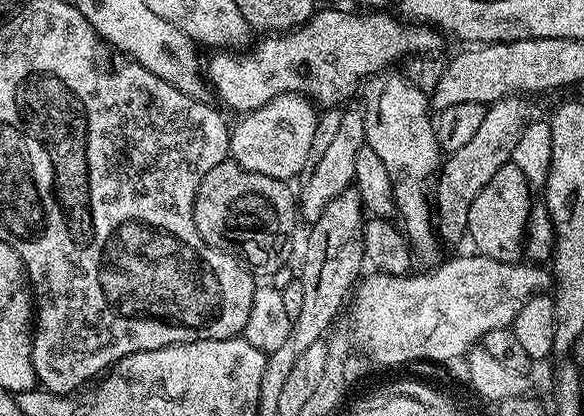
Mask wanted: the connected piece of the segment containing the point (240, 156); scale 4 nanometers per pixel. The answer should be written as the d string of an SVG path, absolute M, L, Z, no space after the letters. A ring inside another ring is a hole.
M282 94L238 120L236 126L234 123L230 127L230 161L249 172L284 180L292 180L308 169L312 161L313 132L319 123L319 114L310 98L301 94Z

